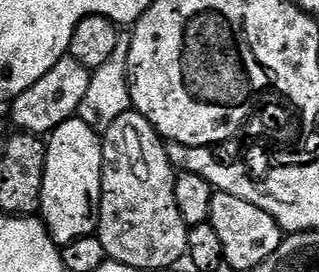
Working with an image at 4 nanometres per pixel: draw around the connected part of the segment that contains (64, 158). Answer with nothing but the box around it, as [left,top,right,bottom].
[38,116,102,247]

